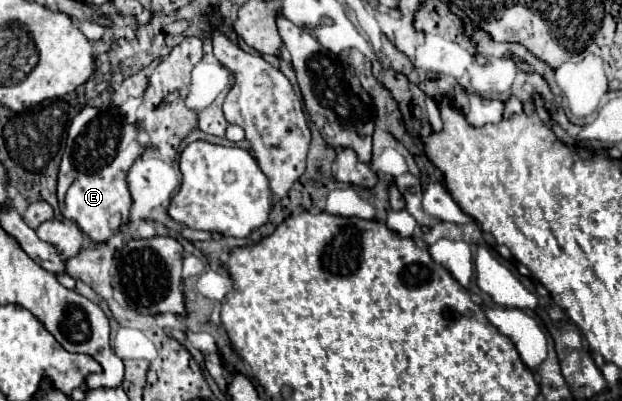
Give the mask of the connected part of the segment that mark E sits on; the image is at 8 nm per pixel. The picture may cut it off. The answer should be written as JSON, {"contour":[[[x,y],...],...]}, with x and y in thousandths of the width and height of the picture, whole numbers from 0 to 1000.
{"contour":[[[137,264],[111,314],[108,359],[92,439],[95,524],[105,544],[121,549],[146,599],[172,603],[207,549],[204,429],[233,374],[223,354],[223,314],[207,309],[185,264]]]}

